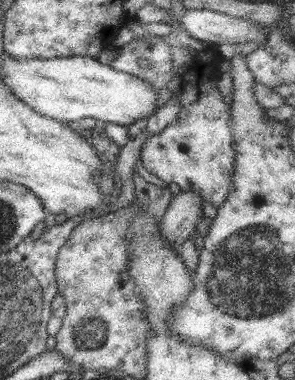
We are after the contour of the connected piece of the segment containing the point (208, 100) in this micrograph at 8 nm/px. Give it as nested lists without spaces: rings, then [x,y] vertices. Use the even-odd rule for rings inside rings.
[[[175,20],[165,23],[171,26],[169,33],[163,37],[147,33],[132,39],[119,47],[109,66],[151,84],[155,93],[161,93],[164,98],[174,97],[180,105],[175,120],[161,132],[149,135],[141,145],[139,155],[143,167],[177,191],[193,191],[217,208],[229,193],[235,159],[229,105],[223,103],[215,87],[216,67],[221,57],[216,52],[216,44],[193,39]],[[141,59],[149,66],[141,69]]]

